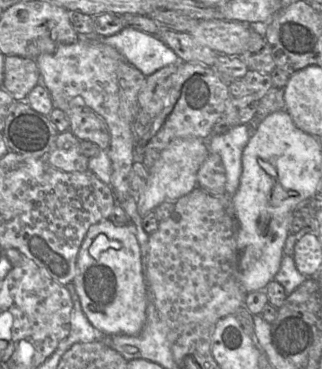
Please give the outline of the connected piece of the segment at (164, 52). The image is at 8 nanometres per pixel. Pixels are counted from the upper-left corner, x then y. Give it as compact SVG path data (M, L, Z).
M125 27L117 34L108 37L92 35L80 38L92 38L115 48L146 77L180 61L176 53L157 36L133 27Z

